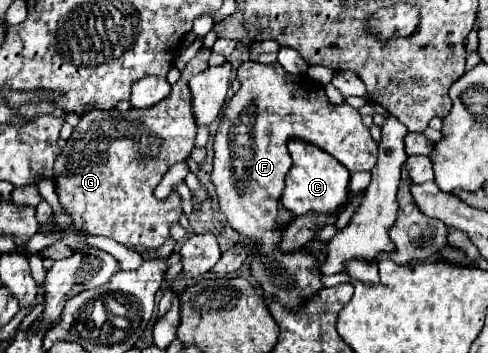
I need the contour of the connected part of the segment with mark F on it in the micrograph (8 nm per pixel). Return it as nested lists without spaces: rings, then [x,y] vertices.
[[[253,61],[243,63],[239,67],[237,75],[241,81],[241,89],[223,107],[219,129],[215,133],[215,143],[213,143],[215,155],[213,155],[211,181],[215,185],[215,191],[219,197],[221,213],[225,215],[229,225],[249,241],[251,253],[259,253],[259,255],[251,255],[249,269],[251,269],[251,275],[255,277],[255,281],[261,285],[263,297],[275,299],[281,305],[285,305],[287,309],[295,309],[295,307],[299,309],[299,305],[303,305],[303,301],[309,301],[313,297],[313,293],[319,293],[319,289],[325,289],[325,285],[321,283],[319,261],[315,255],[311,255],[303,249],[289,251],[289,253],[279,249],[283,231],[277,227],[277,205],[279,205],[281,191],[285,187],[285,175],[291,169],[287,141],[297,137],[297,139],[303,139],[307,143],[321,147],[323,151],[333,155],[337,161],[341,161],[349,169],[349,173],[371,171],[375,167],[377,143],[371,139],[369,129],[363,125],[357,109],[353,109],[347,103],[333,105],[327,99],[325,89],[321,85],[313,83],[305,75],[289,77],[281,65],[259,65]]]

